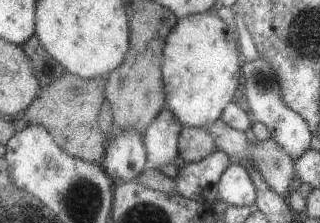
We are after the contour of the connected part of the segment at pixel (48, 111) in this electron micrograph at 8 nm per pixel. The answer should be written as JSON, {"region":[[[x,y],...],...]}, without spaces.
{"region":[[[67,71],[49,86],[42,87],[39,96],[24,112],[28,124],[40,124],[53,137],[55,144],[72,157],[98,164],[106,153],[108,136],[102,133],[98,116],[105,100],[107,78],[82,79]]]}

